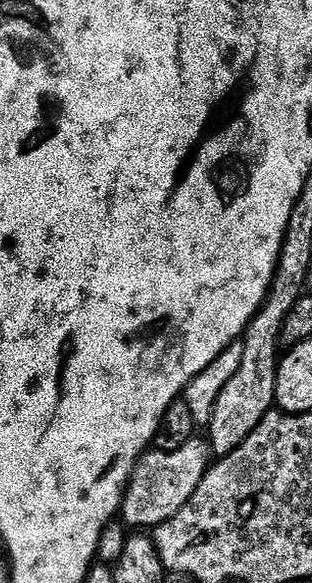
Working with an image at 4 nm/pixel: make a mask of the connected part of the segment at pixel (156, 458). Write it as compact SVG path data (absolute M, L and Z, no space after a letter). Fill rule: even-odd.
M201 436L190 438L184 448L147 450L135 464L126 486L120 511L121 521L130 528L153 528L172 520L172 516L176 516L176 512L180 512L180 508L184 508L184 504L192 500L196 488L202 483L202 478L211 465L210 443Z

